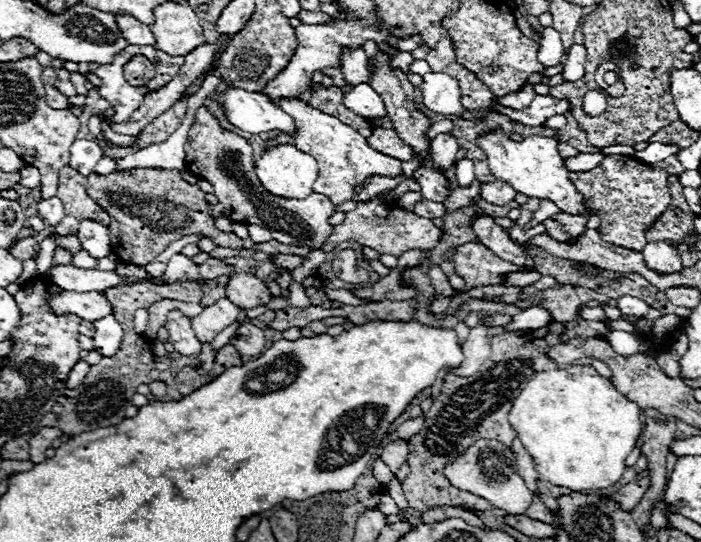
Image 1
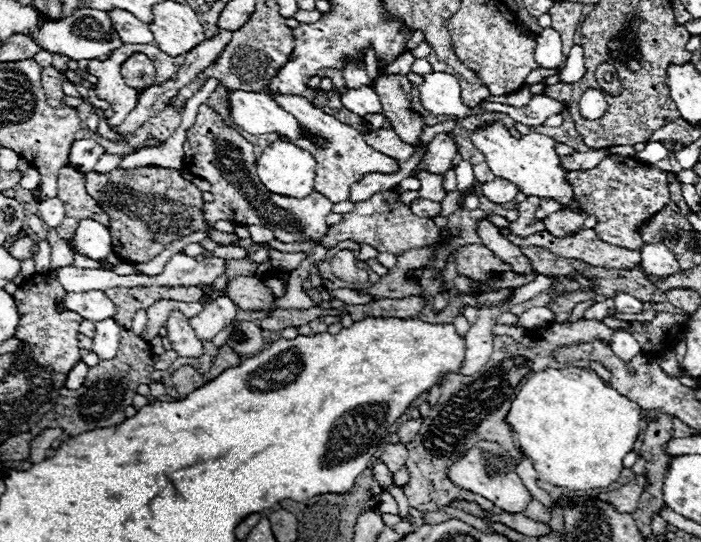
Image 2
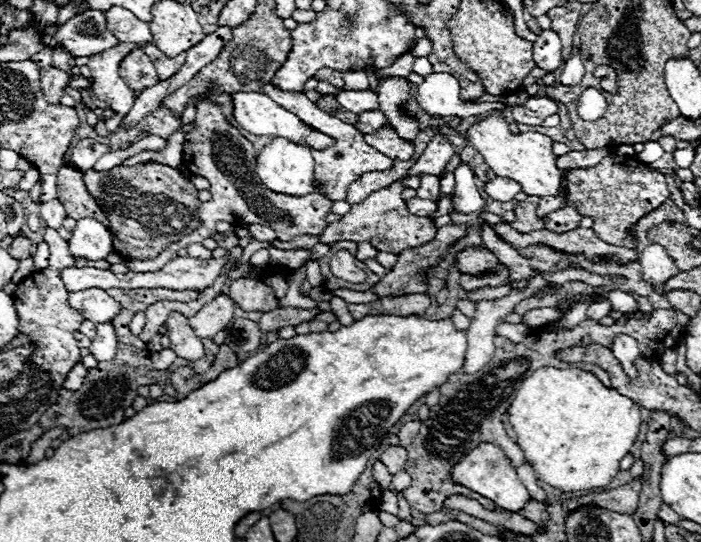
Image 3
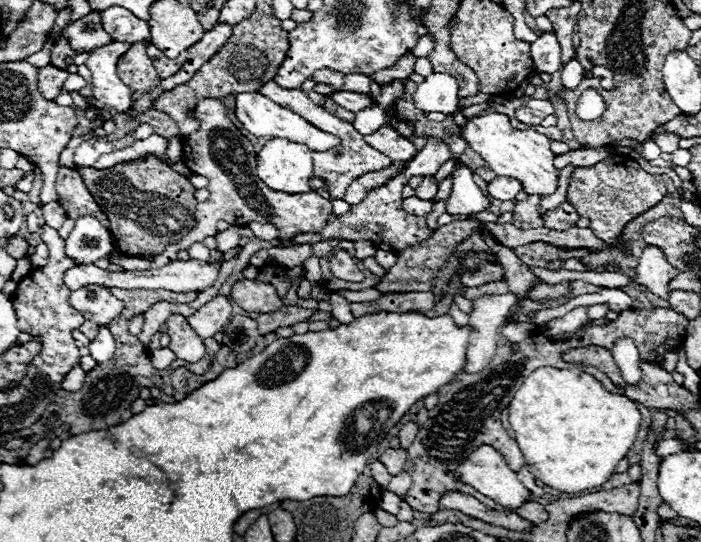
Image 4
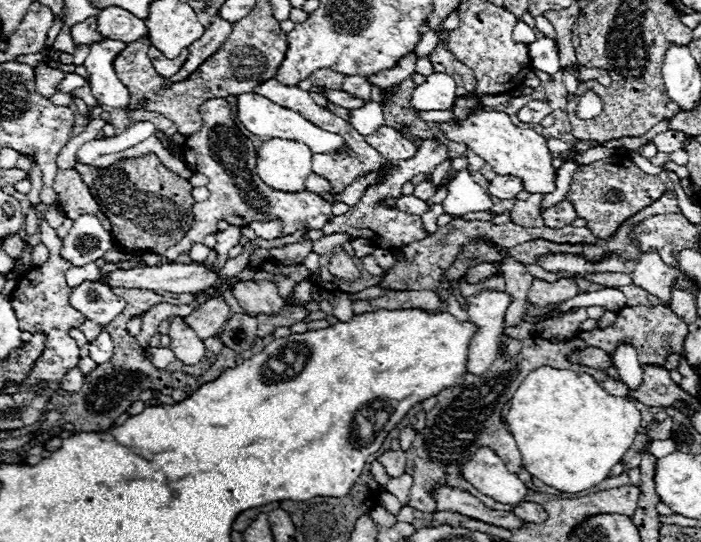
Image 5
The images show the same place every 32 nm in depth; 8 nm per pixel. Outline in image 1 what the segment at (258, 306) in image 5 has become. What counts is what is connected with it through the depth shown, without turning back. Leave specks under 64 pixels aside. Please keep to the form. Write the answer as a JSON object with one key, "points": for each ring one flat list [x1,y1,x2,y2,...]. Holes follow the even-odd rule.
{"points":[[234,274,226,284,226,298,240,306,242,310,250,310,256,306,264,306,272,300,266,284,254,274]]}

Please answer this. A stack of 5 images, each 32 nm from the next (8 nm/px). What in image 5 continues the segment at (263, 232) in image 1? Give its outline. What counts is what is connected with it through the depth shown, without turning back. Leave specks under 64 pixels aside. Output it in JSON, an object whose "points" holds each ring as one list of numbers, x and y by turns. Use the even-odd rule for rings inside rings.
{"points":[[250,222,248,226,256,232,258,238,264,238,264,240,278,238,280,236,280,230,282,230,280,222]]}

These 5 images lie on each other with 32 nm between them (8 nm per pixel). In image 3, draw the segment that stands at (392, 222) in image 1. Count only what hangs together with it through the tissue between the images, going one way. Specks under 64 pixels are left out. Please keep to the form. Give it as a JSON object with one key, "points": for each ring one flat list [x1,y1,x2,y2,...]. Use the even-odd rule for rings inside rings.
{"points":[[394,182,390,188,382,188,374,194,370,194,364,202,354,204,348,214,344,214,338,222,328,224,326,234,322,234,320,242,334,246,340,240,352,240,352,242,370,242,378,252,392,252,400,254,406,248,422,246,434,240,438,228,430,222,430,218,414,216,408,212,404,200,400,198,402,182]]}

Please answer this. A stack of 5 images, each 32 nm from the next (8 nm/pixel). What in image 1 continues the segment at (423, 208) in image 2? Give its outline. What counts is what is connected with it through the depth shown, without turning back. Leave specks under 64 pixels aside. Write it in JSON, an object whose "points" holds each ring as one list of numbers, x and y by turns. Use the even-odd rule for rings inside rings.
{"points":[[430,200,418,202,416,208,414,208,414,212,416,212,416,216,430,218,430,220,434,220,434,218,444,218,444,216,446,216,444,204,442,204,442,202,430,202]]}

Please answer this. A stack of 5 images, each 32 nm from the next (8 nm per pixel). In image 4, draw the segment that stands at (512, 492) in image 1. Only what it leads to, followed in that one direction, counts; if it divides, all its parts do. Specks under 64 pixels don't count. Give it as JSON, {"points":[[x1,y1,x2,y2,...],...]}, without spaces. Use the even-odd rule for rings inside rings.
{"points":[[482,444,478,446,458,468,456,468,456,478,472,488,476,488,480,494,492,498,496,504,508,508,508,510,518,510,528,498,530,498,530,492,526,490,526,486,518,480,516,472,510,470,508,462,504,460,504,456,494,448,494,446,488,446,488,444]]}

